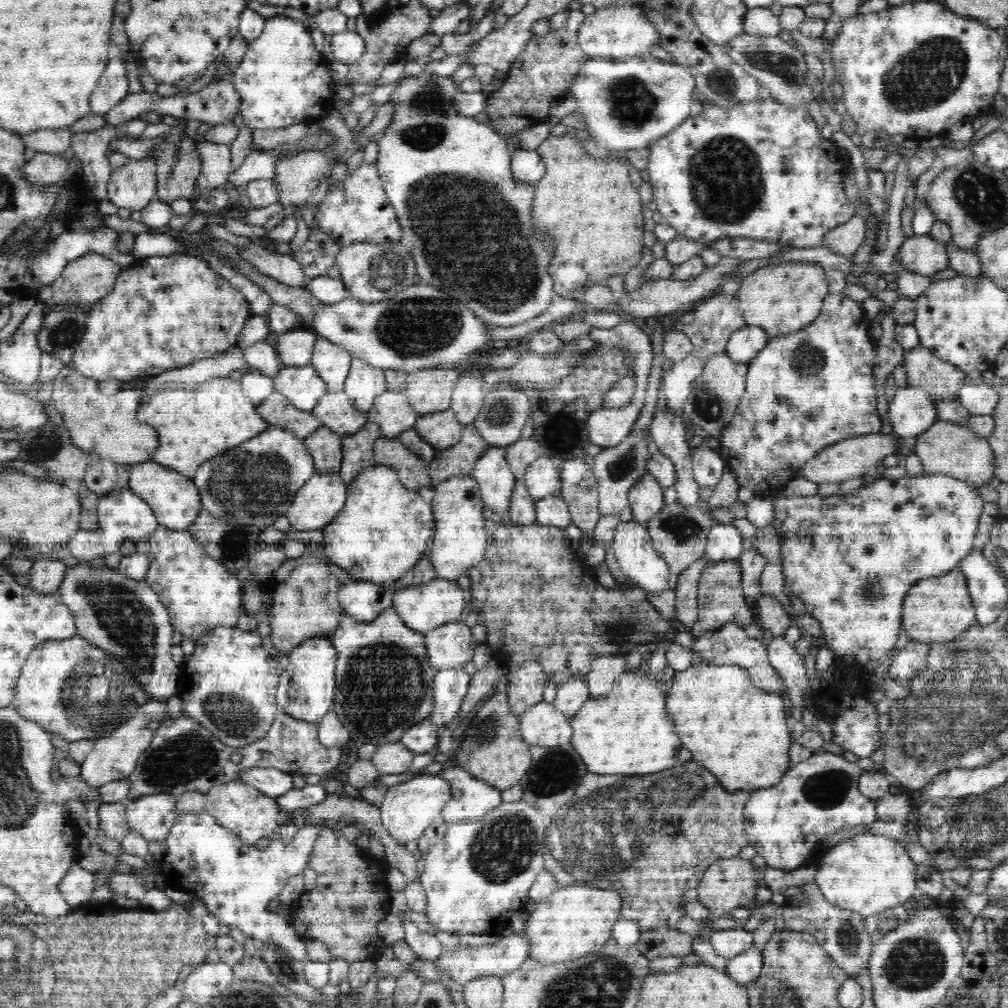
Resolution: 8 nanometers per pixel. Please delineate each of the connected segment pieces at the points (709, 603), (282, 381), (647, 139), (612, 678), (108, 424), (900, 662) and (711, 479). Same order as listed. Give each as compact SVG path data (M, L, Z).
M738 559L708 562L697 582L697 619L698 622L689 628L694 640L702 637L708 630L714 630L714 628L730 623L749 630L750 624L754 622L754 616L750 608L746 606L746 600L742 594L741 564Z
M311 365L284 366L272 379L275 392L286 396L292 406L312 412L326 392L326 384Z
M652 56L622 59L589 57L588 61L580 66L580 73L571 88L572 97L577 104L576 111L584 117L586 130L599 148L610 152L642 149L673 131L690 116L692 98L697 95L696 83L688 67Z
M606 655L596 658L591 664L590 672L585 675L591 698L610 692L623 672L626 672L624 656Z
M68 364L54 381L51 403L61 414L63 427L71 435L73 444L85 452L90 452L94 459L110 459L117 466L136 465L153 460L159 450L158 434L148 425L142 425L136 418L141 396L150 386L151 379L136 379L123 383L116 395L108 396L99 392L99 382L84 379Z
M910 639L906 648L892 655L892 664L887 670L888 675L900 681L903 686L908 685L915 674L924 669L929 650L929 644Z
M705 444L700 448L692 449L691 453L693 477L699 487L708 486L713 490L722 473L726 471L725 462L721 460L717 450L712 450Z

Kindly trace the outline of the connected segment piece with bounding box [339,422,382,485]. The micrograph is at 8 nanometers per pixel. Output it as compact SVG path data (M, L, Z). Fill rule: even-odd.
M368 422L354 435L343 437L343 458L339 473L346 485L354 481L362 470L376 464L374 442L382 437L380 428Z

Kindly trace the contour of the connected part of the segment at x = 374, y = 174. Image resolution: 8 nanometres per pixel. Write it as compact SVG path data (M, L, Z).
M360 164L354 172L348 174L342 182L330 186L326 198L316 210L315 222L321 232L337 243L340 248L354 242L382 244L402 241L402 227L396 211L388 200L384 182L380 180L377 164Z

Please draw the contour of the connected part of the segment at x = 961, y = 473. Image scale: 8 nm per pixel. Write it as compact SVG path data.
M937 419L937 422L926 433L920 434L912 441L914 451L922 461L926 475L949 474L975 488L994 480L995 452L990 448L987 439L976 436L966 425L956 425Z

